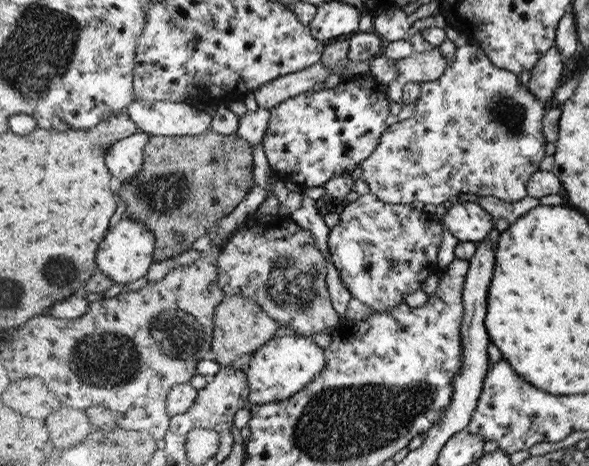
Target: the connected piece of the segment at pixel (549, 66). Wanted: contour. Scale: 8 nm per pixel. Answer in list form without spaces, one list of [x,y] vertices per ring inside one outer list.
[[[556,43],[530,73],[527,85],[530,91],[548,104],[554,103],[553,96],[562,83],[561,74],[563,74],[563,57],[561,57]]]

